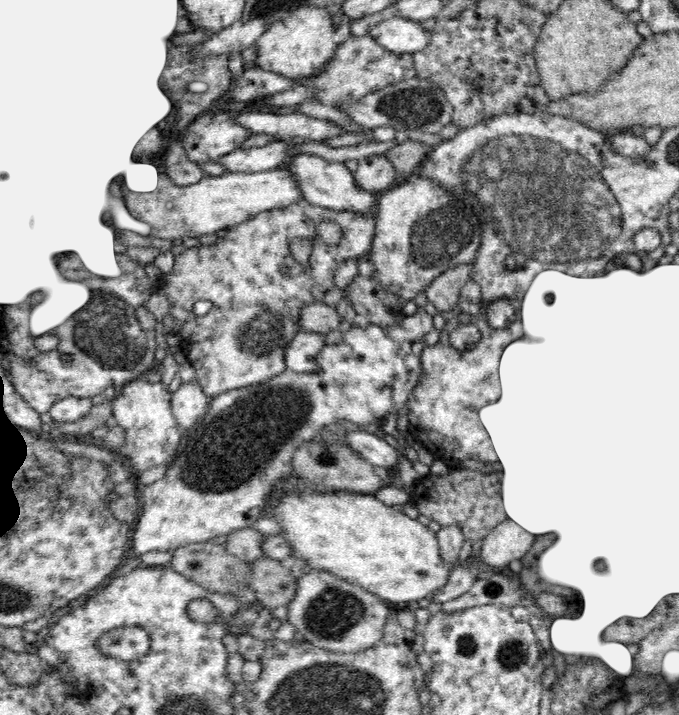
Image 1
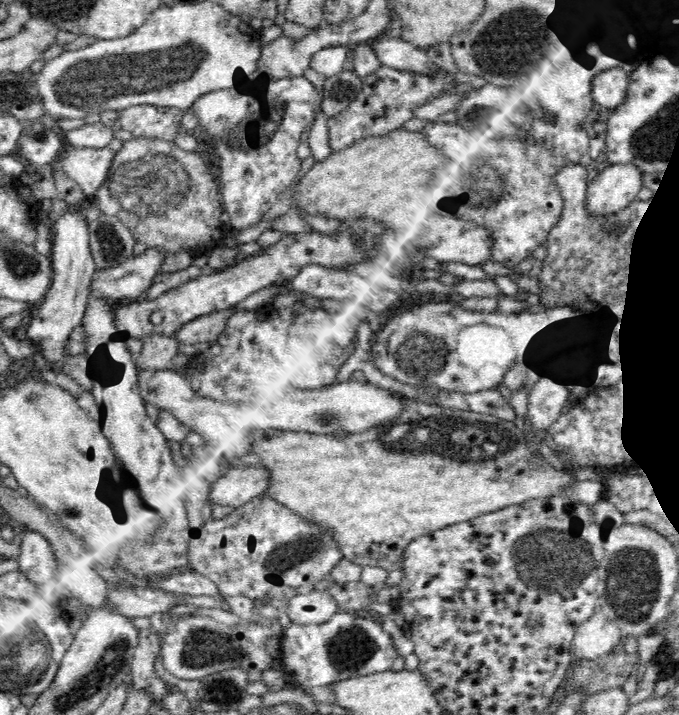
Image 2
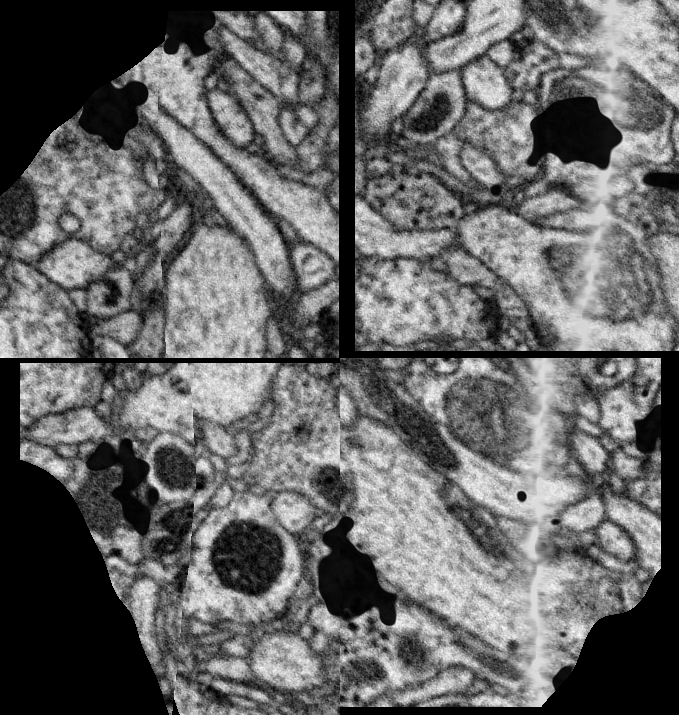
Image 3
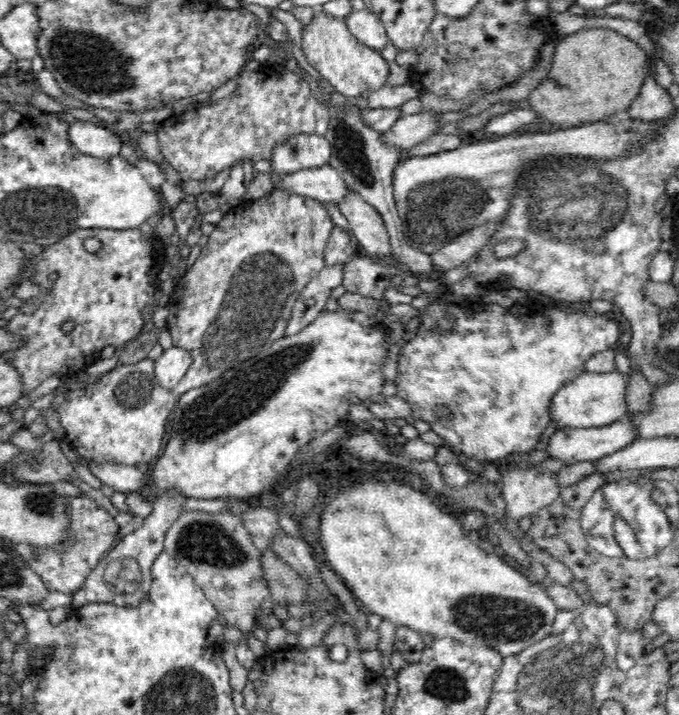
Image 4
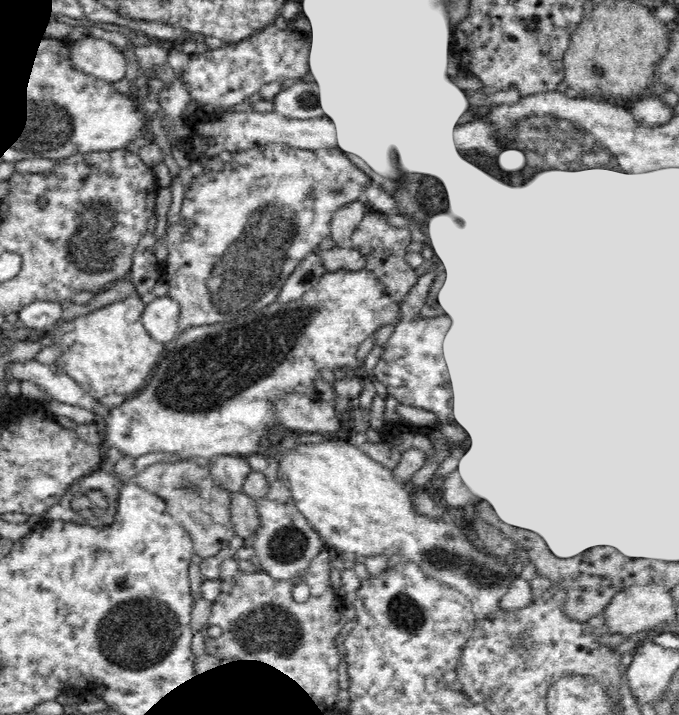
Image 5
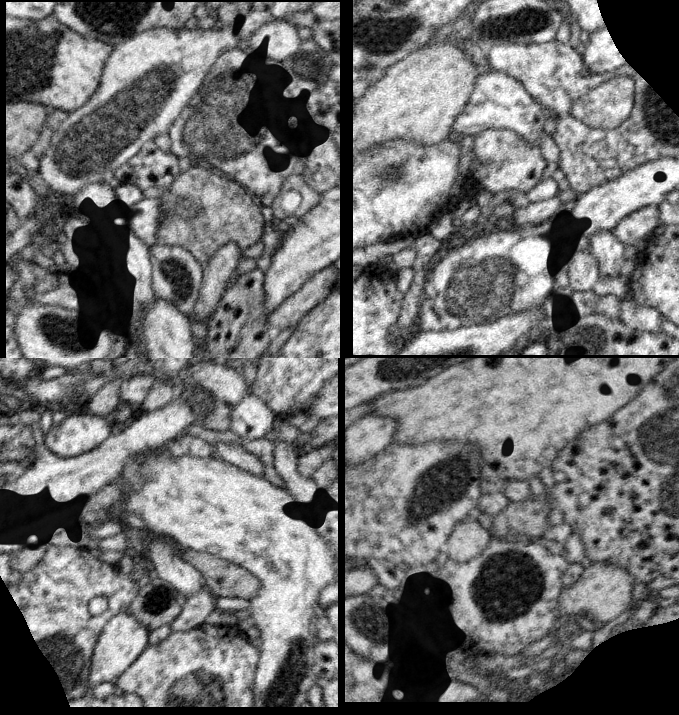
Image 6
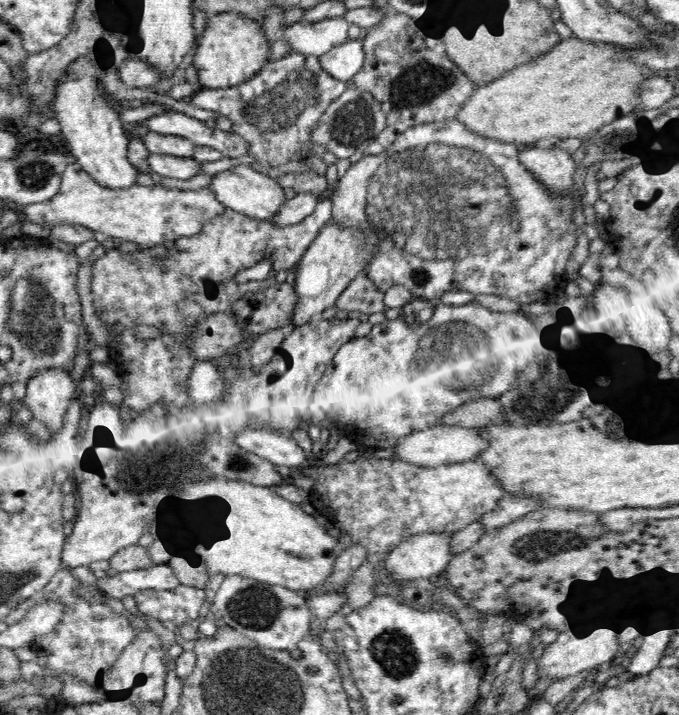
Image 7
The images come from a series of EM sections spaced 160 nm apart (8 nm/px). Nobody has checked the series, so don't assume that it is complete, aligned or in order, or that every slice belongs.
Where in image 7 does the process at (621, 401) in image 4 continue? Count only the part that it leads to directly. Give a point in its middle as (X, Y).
(440, 446)

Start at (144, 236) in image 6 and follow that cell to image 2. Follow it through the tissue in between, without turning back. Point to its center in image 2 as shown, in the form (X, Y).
(90, 167)

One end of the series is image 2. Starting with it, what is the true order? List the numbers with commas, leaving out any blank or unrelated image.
2, 6, 3, 7, 1, 5, 4

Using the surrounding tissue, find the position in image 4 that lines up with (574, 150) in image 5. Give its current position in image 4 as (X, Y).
(555, 163)

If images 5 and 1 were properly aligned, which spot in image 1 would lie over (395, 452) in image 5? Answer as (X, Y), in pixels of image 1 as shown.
(449, 511)

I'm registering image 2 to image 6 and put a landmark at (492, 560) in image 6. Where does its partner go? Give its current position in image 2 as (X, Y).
(342, 619)

